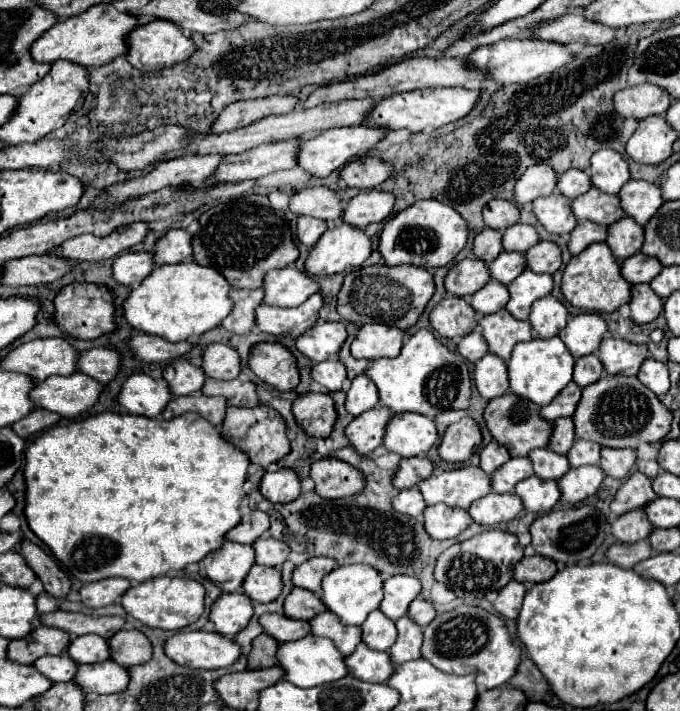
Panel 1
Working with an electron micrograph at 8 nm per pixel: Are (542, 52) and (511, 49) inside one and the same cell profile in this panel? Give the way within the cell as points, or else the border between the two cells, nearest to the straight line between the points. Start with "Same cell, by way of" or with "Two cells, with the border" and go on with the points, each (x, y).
Same cell, by way of (528, 58)

